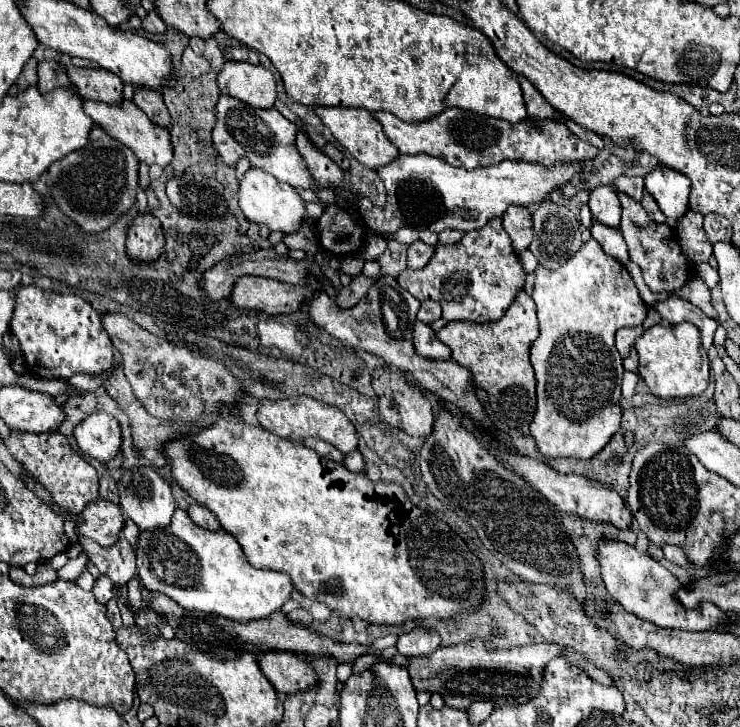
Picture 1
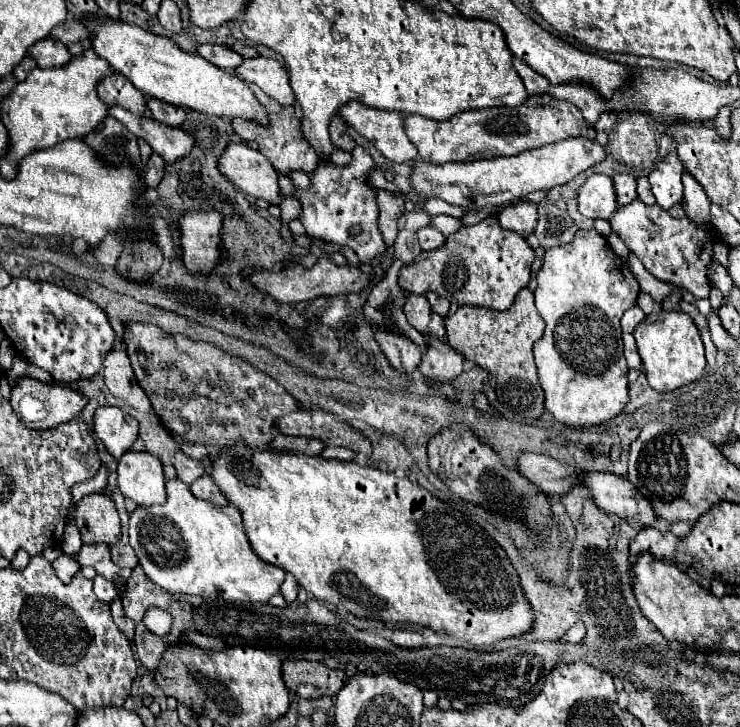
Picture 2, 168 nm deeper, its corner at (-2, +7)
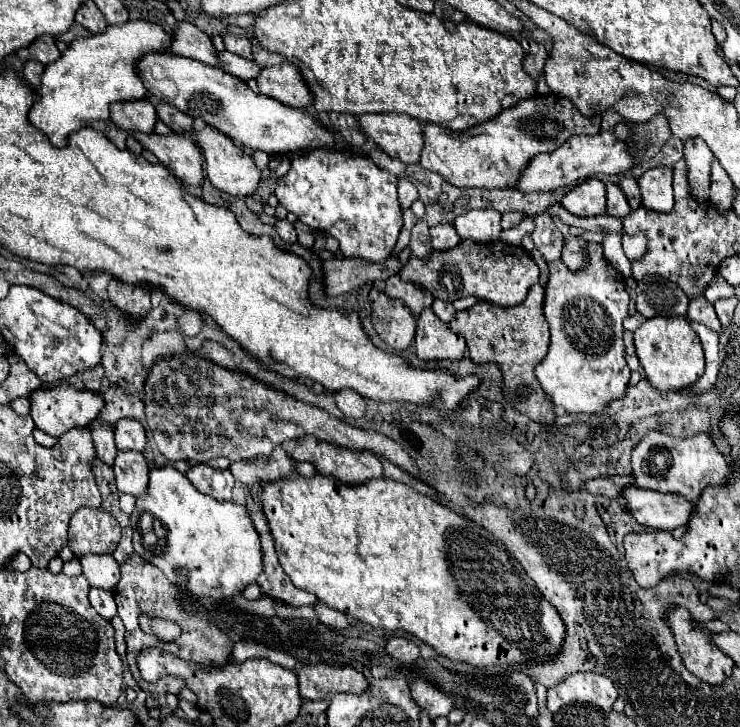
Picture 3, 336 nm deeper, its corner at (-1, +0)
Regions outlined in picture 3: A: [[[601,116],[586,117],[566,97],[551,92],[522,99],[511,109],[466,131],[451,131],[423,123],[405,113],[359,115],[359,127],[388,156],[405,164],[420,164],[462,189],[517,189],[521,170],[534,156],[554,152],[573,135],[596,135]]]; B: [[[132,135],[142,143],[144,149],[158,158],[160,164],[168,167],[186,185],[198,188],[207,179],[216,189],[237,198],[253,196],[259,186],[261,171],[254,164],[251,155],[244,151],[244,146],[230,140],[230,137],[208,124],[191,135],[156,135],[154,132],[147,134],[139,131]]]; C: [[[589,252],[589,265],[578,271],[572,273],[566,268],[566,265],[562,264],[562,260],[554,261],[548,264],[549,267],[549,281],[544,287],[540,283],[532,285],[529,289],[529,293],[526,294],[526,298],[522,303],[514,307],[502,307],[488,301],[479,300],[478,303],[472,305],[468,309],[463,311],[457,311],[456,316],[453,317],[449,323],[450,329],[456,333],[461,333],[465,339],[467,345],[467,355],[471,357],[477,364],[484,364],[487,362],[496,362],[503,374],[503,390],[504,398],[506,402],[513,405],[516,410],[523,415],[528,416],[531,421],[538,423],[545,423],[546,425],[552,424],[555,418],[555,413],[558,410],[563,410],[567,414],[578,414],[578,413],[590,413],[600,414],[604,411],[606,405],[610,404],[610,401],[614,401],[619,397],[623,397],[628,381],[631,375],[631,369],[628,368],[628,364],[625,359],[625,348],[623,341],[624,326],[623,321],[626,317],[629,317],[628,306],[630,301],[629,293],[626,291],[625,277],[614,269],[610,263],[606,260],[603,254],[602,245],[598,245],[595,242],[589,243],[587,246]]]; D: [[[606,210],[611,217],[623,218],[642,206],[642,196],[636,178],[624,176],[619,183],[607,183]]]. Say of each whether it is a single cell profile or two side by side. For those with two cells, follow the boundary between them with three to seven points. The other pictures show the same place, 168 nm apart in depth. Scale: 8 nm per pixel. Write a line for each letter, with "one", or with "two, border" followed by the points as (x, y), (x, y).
A: two, border (424, 123), (422, 125), (424, 145), (418, 159), (419, 163)
B: two, border (191, 134), (192, 139), (198, 145), (202, 154), (203, 172), (206, 178)
C: two, border (545, 288), (542, 312), (550, 335), (547, 352), (534, 368), (534, 374), (556, 409)
D: two, border (617, 183), (627, 200), (630, 210)

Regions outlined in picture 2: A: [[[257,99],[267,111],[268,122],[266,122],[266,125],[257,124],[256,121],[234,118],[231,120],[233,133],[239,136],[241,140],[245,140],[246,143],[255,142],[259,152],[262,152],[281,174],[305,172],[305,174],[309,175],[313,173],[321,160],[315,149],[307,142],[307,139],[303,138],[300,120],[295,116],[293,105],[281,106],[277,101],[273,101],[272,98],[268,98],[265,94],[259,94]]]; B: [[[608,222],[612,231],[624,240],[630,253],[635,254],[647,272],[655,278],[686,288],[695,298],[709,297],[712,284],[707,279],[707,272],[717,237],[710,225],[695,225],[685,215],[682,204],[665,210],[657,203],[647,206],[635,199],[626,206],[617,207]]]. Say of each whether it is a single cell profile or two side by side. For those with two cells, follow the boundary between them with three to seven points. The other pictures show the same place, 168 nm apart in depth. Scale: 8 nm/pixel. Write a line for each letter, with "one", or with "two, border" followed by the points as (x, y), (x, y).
A: one
B: one

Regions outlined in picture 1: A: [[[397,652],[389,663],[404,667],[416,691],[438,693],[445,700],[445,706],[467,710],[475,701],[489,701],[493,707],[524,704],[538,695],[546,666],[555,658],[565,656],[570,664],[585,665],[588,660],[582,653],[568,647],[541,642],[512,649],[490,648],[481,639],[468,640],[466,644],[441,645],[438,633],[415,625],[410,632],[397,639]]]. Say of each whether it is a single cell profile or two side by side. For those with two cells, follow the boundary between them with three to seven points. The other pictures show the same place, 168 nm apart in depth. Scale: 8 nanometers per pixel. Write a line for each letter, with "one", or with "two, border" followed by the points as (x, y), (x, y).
A: two, border (440, 646), (428, 654), (404, 655), (400, 652), (398, 653)

